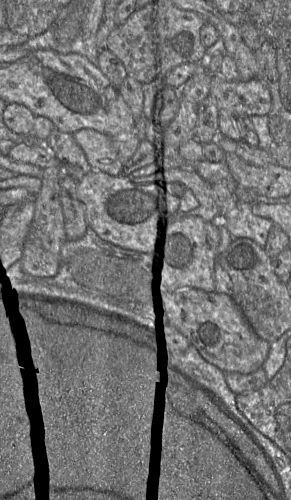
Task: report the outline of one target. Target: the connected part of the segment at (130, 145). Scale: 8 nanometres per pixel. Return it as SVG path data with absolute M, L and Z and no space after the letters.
M81 129L72 135L83 151L91 171L111 176L121 174L124 163L132 157L140 142L136 132L112 137L93 129Z

